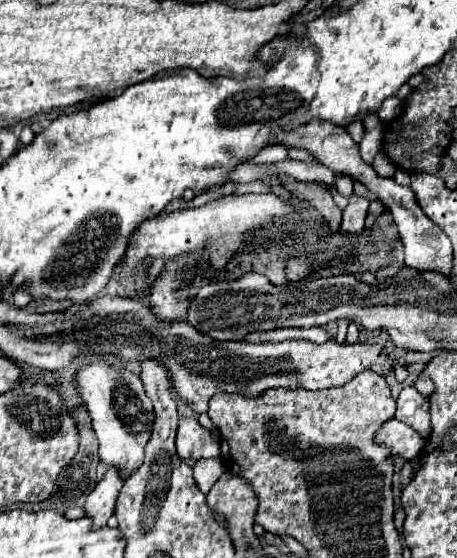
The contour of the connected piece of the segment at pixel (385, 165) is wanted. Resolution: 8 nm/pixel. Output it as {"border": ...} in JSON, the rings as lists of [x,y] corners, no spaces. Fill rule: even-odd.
{"border":[[[379,150],[379,154],[377,154],[375,160],[373,160],[373,170],[375,170],[379,176],[383,176],[383,178],[391,178],[393,172],[395,172],[395,166],[393,166],[393,162],[387,158],[387,154],[383,154],[383,152]]]}

